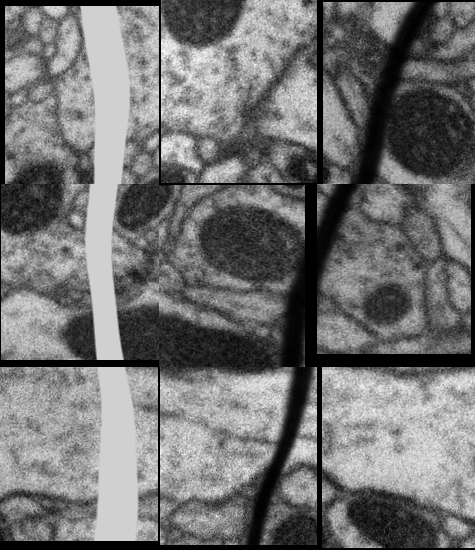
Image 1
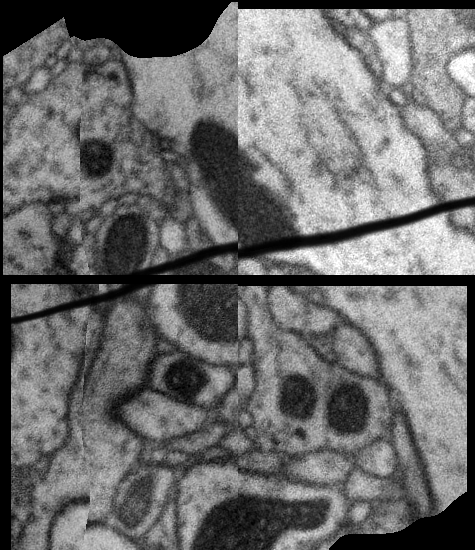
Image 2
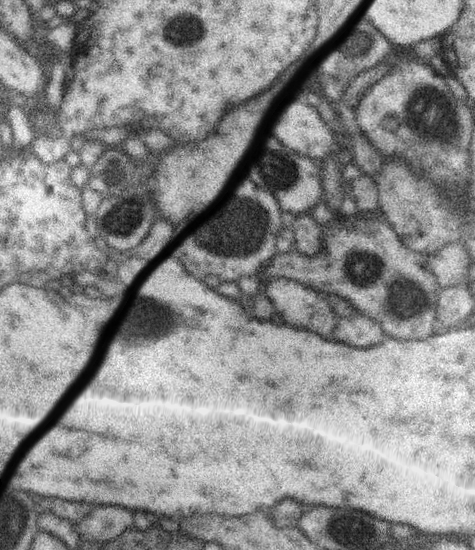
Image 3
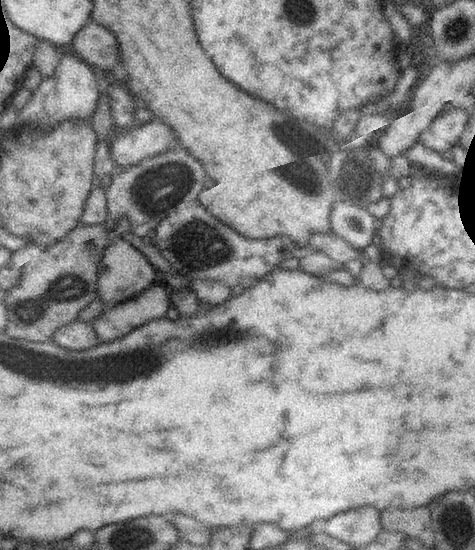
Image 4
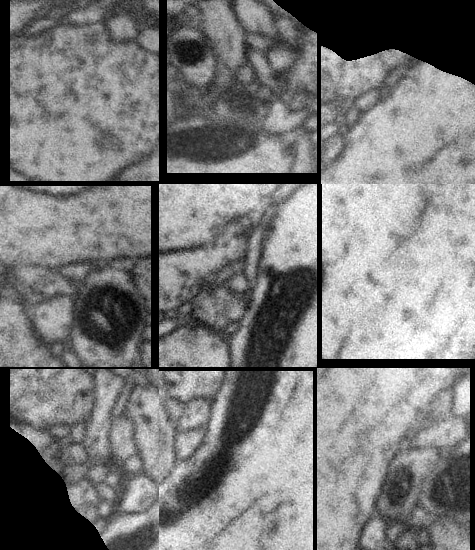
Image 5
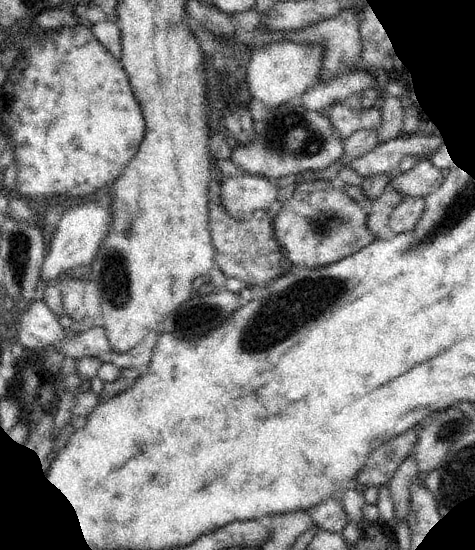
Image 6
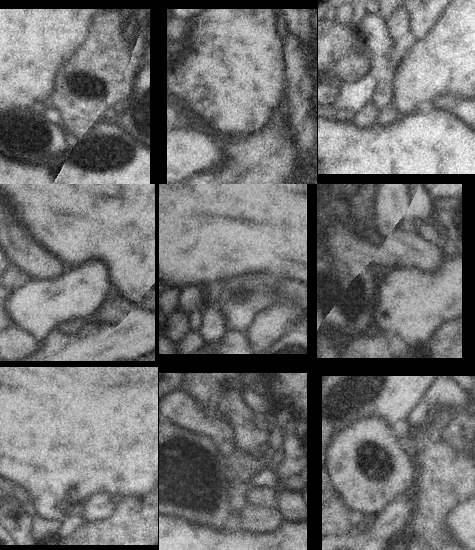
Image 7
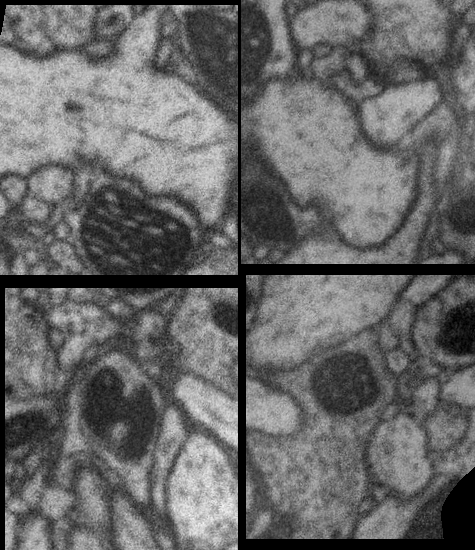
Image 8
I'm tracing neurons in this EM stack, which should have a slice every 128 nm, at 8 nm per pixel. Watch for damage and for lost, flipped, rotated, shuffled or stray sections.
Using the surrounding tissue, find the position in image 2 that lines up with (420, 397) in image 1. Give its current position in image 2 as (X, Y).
(431, 366)

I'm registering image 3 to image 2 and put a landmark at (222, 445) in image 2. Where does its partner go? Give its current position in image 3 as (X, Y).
(338, 158)

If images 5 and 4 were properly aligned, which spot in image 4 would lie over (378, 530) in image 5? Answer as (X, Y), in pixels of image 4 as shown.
(99, 544)

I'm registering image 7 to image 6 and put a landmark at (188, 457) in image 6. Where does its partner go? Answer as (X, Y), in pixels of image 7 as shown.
(74, 204)

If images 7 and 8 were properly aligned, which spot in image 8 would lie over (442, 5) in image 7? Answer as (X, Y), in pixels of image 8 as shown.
(341, 361)

